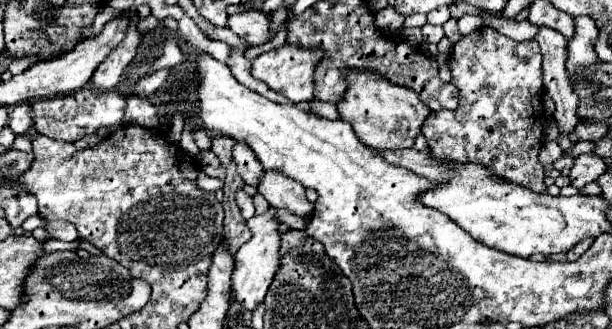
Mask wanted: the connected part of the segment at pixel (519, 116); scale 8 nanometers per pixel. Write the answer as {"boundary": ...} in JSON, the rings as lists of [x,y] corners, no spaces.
{"boundary":[[[484,26],[468,36],[462,36],[448,60],[452,72],[452,84],[460,90],[460,104],[456,110],[432,112],[422,134],[428,140],[428,148],[436,158],[454,158],[458,162],[478,162],[492,168],[496,174],[520,182],[532,192],[546,192],[544,168],[538,162],[538,150],[542,146],[544,132],[544,108],[542,108],[542,74],[540,74],[540,46],[534,40],[516,42],[508,36]]]}

